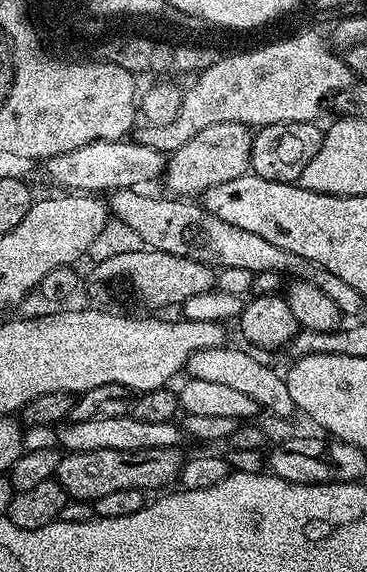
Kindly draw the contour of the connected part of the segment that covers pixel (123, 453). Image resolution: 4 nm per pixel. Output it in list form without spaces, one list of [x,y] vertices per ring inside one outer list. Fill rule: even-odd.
[[[157,448],[156,450],[88,450],[66,452],[58,461],[56,479],[71,501],[93,502],[116,490],[166,490],[177,481],[184,463],[183,449]]]

